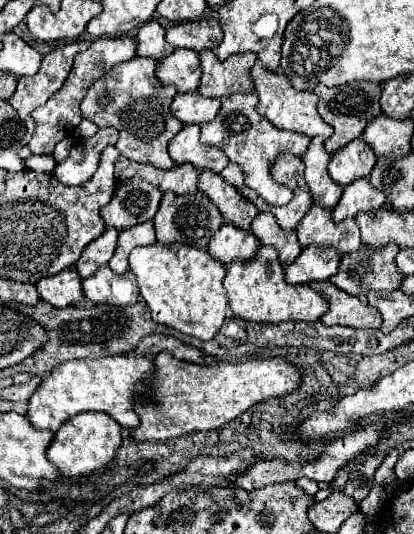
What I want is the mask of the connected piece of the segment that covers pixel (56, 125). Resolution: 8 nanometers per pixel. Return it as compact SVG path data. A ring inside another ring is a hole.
M107 37L107 39L97 39L91 43L91 47L83 53L79 53L75 57L75 63L73 63L73 69L69 73L69 77L65 79L63 87L41 107L37 107L33 111L33 121L35 121L35 133L29 141L29 149L31 153L35 155L51 155L55 145L69 137L73 133L73 129L81 123L81 111L79 111L79 105L81 105L81 99L85 97L87 89L93 85L95 79L99 79L101 75L105 75L113 65L121 63L121 61L129 61L135 57L135 41L131 37Z

